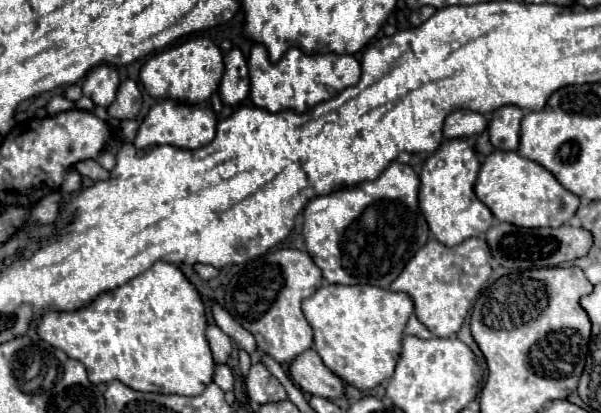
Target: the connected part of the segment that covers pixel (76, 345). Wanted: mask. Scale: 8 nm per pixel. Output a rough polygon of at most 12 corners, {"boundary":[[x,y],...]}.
{"boundary":[[175,264],[37,334],[93,384],[197,396],[205,306]]}

